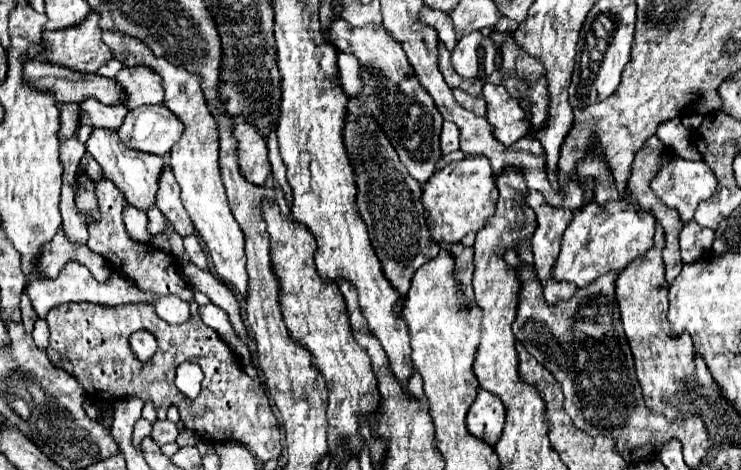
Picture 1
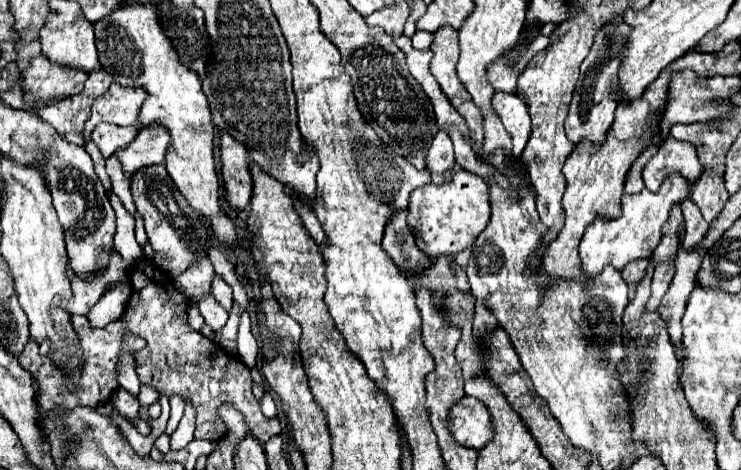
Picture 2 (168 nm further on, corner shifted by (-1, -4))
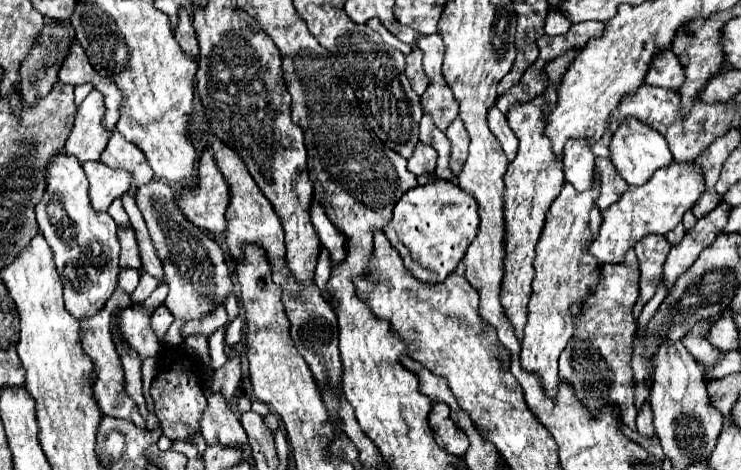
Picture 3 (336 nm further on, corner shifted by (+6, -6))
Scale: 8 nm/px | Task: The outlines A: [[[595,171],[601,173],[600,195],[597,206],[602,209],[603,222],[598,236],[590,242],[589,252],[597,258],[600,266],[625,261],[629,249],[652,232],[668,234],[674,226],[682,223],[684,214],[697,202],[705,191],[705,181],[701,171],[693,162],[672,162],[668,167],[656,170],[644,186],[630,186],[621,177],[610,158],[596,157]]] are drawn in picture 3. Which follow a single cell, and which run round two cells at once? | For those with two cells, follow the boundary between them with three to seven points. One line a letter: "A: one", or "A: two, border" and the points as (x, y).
A: two, border (629, 185), (616, 200), (610, 202), (602, 209)

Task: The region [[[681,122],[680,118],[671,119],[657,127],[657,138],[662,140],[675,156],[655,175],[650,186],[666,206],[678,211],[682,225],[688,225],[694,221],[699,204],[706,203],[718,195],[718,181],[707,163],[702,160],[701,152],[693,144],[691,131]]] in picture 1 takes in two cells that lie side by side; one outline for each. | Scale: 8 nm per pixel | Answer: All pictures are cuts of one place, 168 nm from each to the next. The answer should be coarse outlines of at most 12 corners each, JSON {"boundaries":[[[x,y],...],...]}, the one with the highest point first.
{"boundaries":[[[676,118],[659,124],[657,138],[676,157],[701,161],[691,131]],[[676,156],[650,186],[682,225],[718,195],[702,159]]]}

